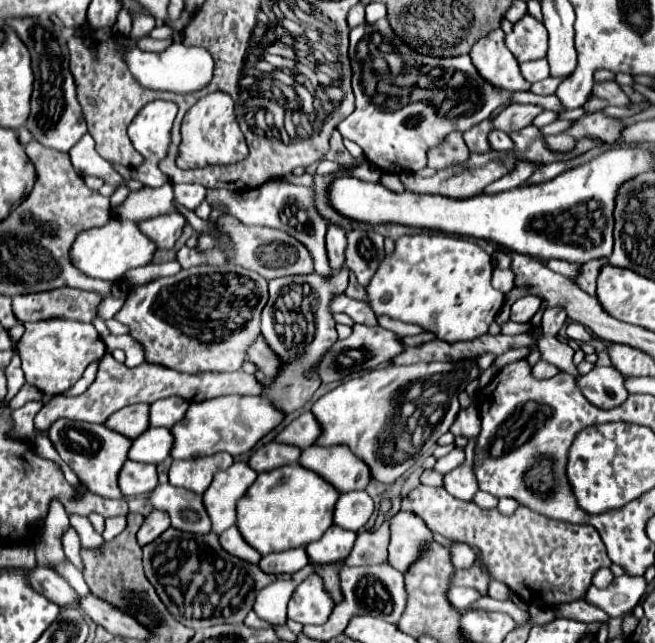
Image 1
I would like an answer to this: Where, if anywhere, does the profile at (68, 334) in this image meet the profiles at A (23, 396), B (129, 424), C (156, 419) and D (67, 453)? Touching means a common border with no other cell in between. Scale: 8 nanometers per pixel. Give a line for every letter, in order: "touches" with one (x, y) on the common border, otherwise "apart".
A: touches (36, 387)
B: apart
C: apart
D: apart

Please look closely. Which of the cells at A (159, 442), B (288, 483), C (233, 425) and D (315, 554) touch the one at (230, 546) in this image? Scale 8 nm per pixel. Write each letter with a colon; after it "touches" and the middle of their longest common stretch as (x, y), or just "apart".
A: apart
B: touches (246, 541)
C: apart
D: apart

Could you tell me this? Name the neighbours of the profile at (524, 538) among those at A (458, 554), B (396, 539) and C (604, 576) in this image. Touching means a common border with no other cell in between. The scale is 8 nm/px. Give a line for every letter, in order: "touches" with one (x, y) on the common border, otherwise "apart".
A: touches (466, 567)
B: touches (419, 517)
C: touches (596, 571)

